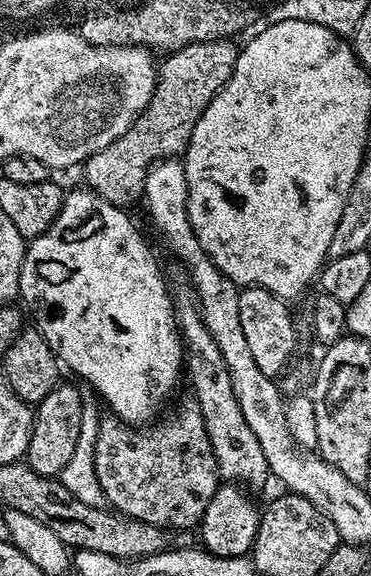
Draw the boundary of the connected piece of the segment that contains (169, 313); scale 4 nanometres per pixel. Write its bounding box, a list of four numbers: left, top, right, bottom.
[18,190,184,426]

